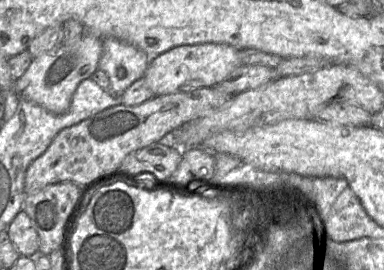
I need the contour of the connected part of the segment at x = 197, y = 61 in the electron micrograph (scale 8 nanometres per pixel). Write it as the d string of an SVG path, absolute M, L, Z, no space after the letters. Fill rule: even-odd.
M217 43L181 45L151 59L143 78L152 93L161 96L182 90L215 87L239 65L241 65L239 50L230 45Z

